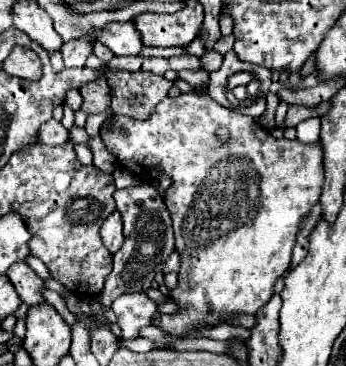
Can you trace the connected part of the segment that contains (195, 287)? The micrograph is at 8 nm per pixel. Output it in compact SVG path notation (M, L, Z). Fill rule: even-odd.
M208 94L168 96L152 110L148 120L134 120L130 116L116 114L100 136L106 150L134 176L142 172L166 174L172 180L166 190L166 206L172 216L180 270L178 286L170 292L170 298L178 304L178 312L158 314L152 318L152 324L174 338L188 338L194 330L224 324L234 314L256 316L256 312L272 298L278 276L282 276L290 266L302 218L320 198L324 182L320 142L300 144L298 140L276 140L254 118L216 104ZM218 126L226 126L232 134L226 144L216 140Z

